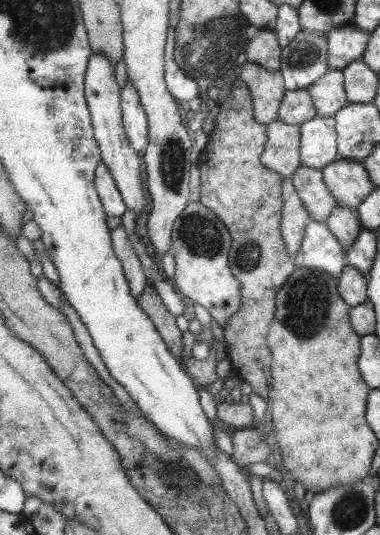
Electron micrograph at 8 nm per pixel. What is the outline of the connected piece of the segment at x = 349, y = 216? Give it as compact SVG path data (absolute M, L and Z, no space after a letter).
M335 207L325 223L332 235L346 251L353 246L353 243L357 241L364 229L356 208L350 207Z

